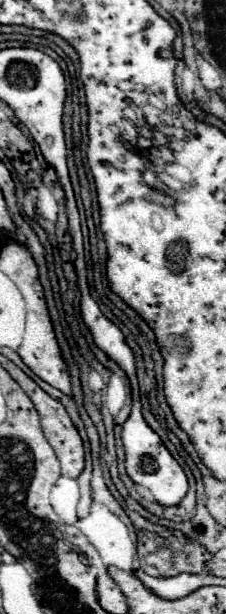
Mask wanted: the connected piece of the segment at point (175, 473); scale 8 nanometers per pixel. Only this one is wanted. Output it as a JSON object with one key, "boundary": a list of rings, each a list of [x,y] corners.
{"boundary":[[[133,401],[131,415],[125,421],[123,431],[121,431],[121,439],[123,439],[125,453],[127,453],[125,465],[127,465],[127,475],[131,477],[131,481],[135,485],[147,487],[153,493],[155,501],[159,505],[163,505],[163,507],[171,507],[171,505],[181,503],[181,499],[187,493],[187,477],[185,477],[185,471],[171,457],[171,453],[165,449],[165,445],[161,443],[161,439],[157,437],[157,433],[145,423],[145,419],[141,415],[141,403],[139,401]]]}

